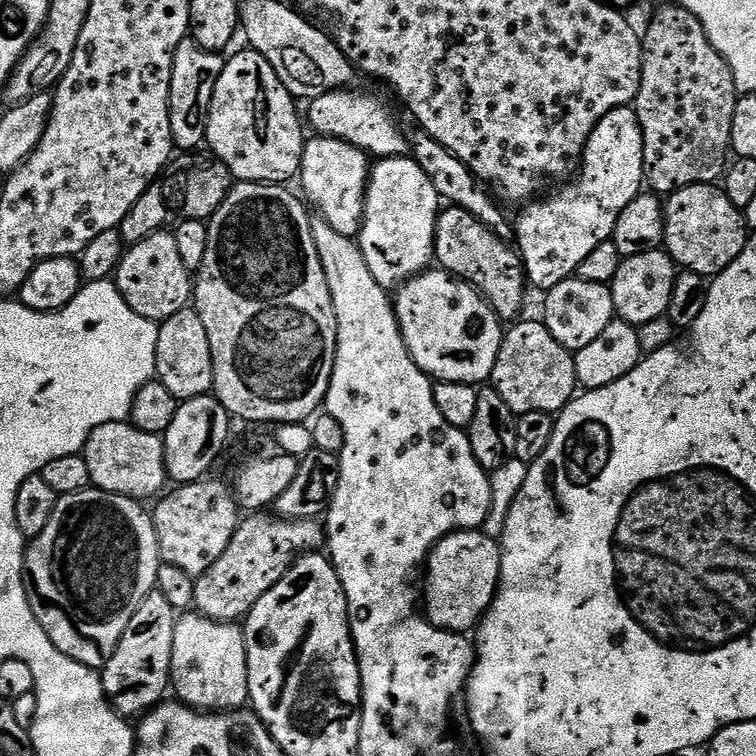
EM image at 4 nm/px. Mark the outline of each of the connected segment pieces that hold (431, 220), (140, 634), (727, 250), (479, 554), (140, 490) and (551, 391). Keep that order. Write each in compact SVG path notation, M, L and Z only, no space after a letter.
M407 155L390 156L377 159L375 163L371 165L368 174L368 192L364 196L364 221L360 223L358 243L362 250L362 258L366 258L366 266L370 266L370 274L374 274L376 281L379 282L385 290L399 289L400 285L411 280L413 276L420 275L421 272L425 271L425 269L433 263L436 250L436 219L440 216L441 211L442 201L439 194L434 190L434 182L430 182L430 178L426 178L426 174L422 174L422 166L418 166L415 160L409 158Z
M152 591L138 606L130 626L122 634L116 653L108 659L102 669L104 694L109 704L125 718L139 717L153 709L165 699L172 678L172 651L174 650L174 630L178 614L162 598L158 591Z
M695 184L669 193L664 205L665 251L685 271L705 278L720 272L738 258L748 244L750 229L743 211L732 204L721 187L713 184Z
M484 530L450 532L428 553L426 575L422 580L422 612L433 628L442 628L445 632L457 634L467 633L467 628L472 630L479 625L488 607L492 605L496 587L500 585L500 545L486 533Z
M131 422L98 426L98 430L90 434L82 455L86 466L90 466L93 485L103 492L148 502L151 496L159 497L165 491L164 484L169 483L163 439L157 433L144 432Z
M539 319L523 320L513 323L505 331L498 358L494 362L491 387L495 388L498 394L502 394L502 402L510 406L513 414L558 414L578 392L575 355L561 346L554 338L554 334L550 334L548 327Z

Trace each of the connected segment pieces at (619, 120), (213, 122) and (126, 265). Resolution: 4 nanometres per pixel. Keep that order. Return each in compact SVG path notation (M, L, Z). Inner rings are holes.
M631 107L616 108L598 122L584 148L584 159L574 179L576 181L569 188L564 188L545 200L536 198L525 203L521 207L524 209L521 210L520 217L515 217L514 244L524 262L526 280L531 287L533 284L536 288L547 290L558 286L558 282L569 279L582 262L582 258L587 258L590 250L594 250L594 246L611 240L620 212L630 206L635 196L641 195L642 185L645 183L644 139L638 118Z
M251 50L233 51L224 61L224 69L214 86L214 98L208 111L207 147L229 167L237 181L249 184L287 185L287 180L295 181L300 174L300 163L304 153L306 135L302 116L296 113L297 101L282 86L274 66L262 58L262 54Z
M165 230L150 234L150 238L142 238L142 242L131 245L120 259L120 265L116 268L114 283L122 298L138 314L147 320L163 322L166 318L174 318L184 308L189 307L194 300L194 276L182 262L182 253L178 250L178 242L171 231Z

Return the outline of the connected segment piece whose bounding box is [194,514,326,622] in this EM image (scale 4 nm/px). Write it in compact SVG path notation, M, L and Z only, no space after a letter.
M245 515L218 562L195 577L194 608L199 615L225 622L243 621L258 598L286 575L297 558L325 547L326 528L319 519L292 520L266 515Z

